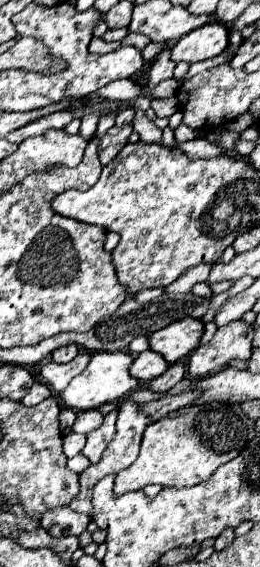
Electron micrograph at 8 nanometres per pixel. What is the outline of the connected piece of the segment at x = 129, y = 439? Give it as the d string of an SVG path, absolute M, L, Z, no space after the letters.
M123 401L123 403L119 405L119 417L117 417L115 437L113 437L113 441L109 443L109 447L105 449L101 461L99 461L99 463L93 463L91 467L87 467L87 469L79 475L81 493L79 493L79 495L71 501L71 505L69 505L73 511L91 515L91 491L93 491L95 483L97 483L103 475L115 475L115 473L127 469L127 467L137 459L137 455L139 455L139 445L141 445L141 437L143 437L145 427L149 425L149 421L151 421L151 417L143 415L143 413L139 411L139 405L137 405L137 403L133 403L133 401Z

